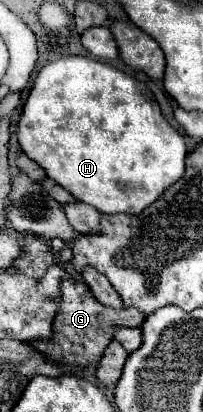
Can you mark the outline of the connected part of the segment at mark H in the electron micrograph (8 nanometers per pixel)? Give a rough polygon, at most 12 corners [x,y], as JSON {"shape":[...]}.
{"shape":[[40,69],[18,143],[76,201],[142,213],[186,143],[148,85]]}

